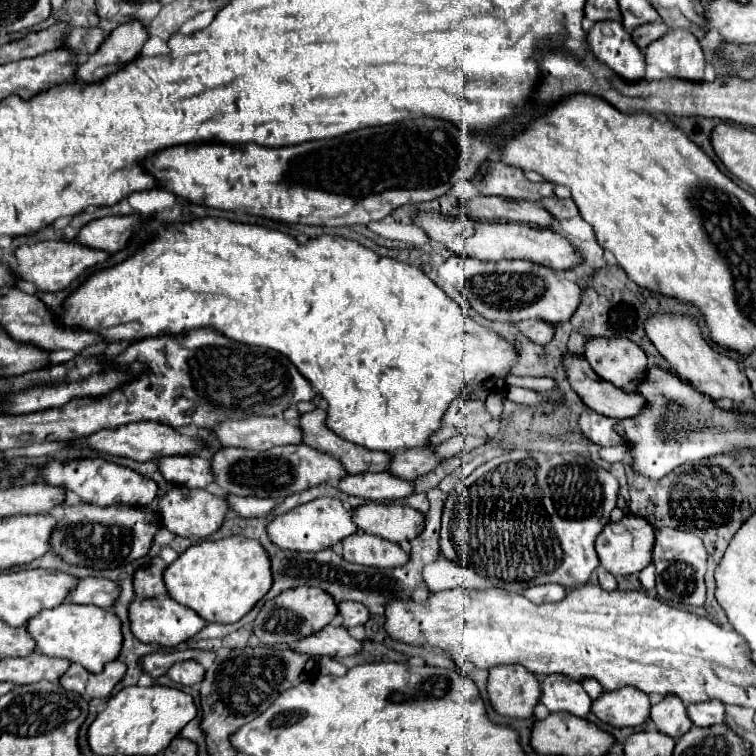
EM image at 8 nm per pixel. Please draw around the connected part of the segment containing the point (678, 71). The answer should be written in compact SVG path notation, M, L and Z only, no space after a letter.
M684 28L668 30L662 38L654 40L646 50L646 64L658 66L660 70L682 78L702 80L704 76L704 52L696 36Z

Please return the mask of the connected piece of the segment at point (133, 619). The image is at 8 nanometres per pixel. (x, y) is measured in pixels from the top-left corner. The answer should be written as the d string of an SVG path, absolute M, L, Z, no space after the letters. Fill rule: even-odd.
M168 596L132 600L128 604L128 618L130 618L130 630L140 642L160 644L164 648L174 648L180 642L186 642L206 624L204 620L198 620L198 616L194 616L194 612L190 612L188 608L182 608L182 604L174 604L174 600L170 600Z

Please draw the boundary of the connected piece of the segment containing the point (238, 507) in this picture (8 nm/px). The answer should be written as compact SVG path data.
M226 494L226 502L228 502L228 508L242 518L268 516L268 514L272 514L272 510L278 504L272 498L240 498L234 494Z

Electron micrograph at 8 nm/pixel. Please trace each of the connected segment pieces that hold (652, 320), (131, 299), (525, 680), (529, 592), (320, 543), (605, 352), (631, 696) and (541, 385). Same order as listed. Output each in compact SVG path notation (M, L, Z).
M652 314L644 322L646 336L656 346L656 350L668 360L668 364L686 380L694 384L700 392L706 392L714 400L728 398L732 402L744 402L752 396L750 382L746 374L738 368L738 362L726 354L714 352L714 348L702 338L698 320L694 316L680 316L680 314Z
M200 218L186 224L174 224L174 226L162 226L158 234L142 244L132 256L122 260L116 266L96 270L90 274L62 304L62 312L56 314L56 320L64 324L66 328L76 330L88 330L102 336L104 344L112 342L138 342L152 336L172 334L172 336L186 336L190 330L196 328L216 328L222 336L230 336L230 340L244 342L248 346L262 346L268 350L276 350L284 354L298 372L312 384L312 388L326 400L326 426L338 434L340 438L364 446L368 450L380 450L380 452L396 452L396 450L410 450L410 448L424 448L430 444L430 438L438 432L440 420L450 406L450 402L460 396L460 392L470 384L474 388L476 384L486 382L486 378L504 378L510 370L510 364L514 364L514 348L502 340L496 332L490 332L488 328L476 324L468 316L464 316L462 308L444 294L424 272L420 272L412 264L398 262L394 258L386 258L376 254L374 250L354 242L346 240L342 236L324 234L318 238L310 238L306 244L300 244L296 238L282 234L278 230L272 230L268 226L258 224L242 224L224 220L224 218Z
M502 666L492 668L488 676L488 700L500 716L526 720L532 718L538 704L540 688L536 676L530 676L524 668Z
M540 584L540 586L526 588L524 596L534 604L558 602L558 600L562 600L562 596L566 596L566 590L562 586L558 586L558 584Z
M316 498L312 502L300 504L294 510L276 516L266 526L270 542L292 552L318 552L336 546L342 538L354 534L356 530L358 528L352 522L352 512L346 510L338 498Z
M618 336L588 338L584 356L600 378L626 390L634 390L648 364L644 350L636 342Z
M636 688L604 692L592 702L592 714L614 728L642 726L650 716L650 698L642 696Z
M508 375L504 378L504 381L507 385L522 387L537 393L554 390L556 388L554 380L547 377L533 378Z

